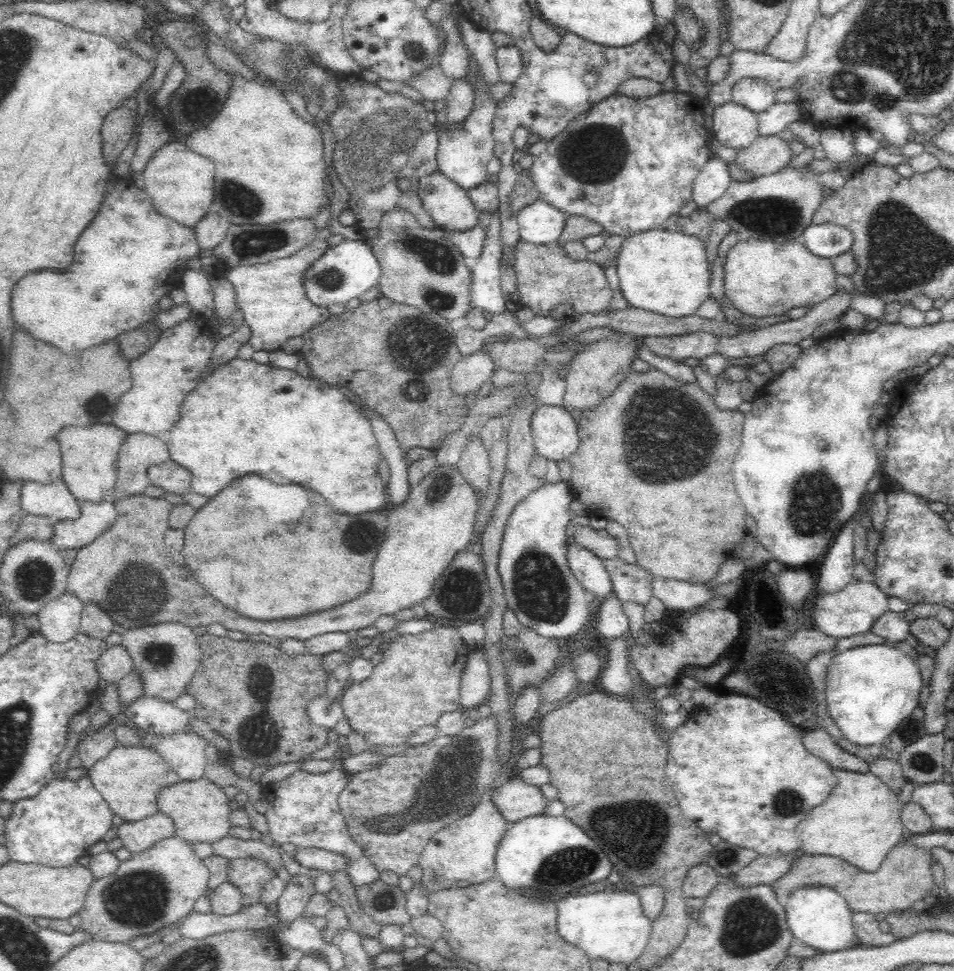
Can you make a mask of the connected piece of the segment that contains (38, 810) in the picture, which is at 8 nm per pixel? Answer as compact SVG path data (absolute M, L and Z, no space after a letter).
M87 775L77 780L70 780L67 777L54 778L36 796L17 800L12 804L12 813L5 818L5 830L3 832L6 836L5 847L10 861L22 864L43 864L52 868L72 866L80 856L88 854L88 848L104 838L111 829L111 820L115 815L102 795L94 788Z

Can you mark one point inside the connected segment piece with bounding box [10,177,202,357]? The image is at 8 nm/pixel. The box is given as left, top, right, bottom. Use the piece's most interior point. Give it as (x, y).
(129, 257)

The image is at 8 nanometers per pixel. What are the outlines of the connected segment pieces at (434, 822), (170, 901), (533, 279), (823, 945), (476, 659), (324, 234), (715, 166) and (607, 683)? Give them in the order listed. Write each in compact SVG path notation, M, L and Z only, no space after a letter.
M491 715L470 725L470 748L468 727L465 727L454 736L439 735L430 742L409 746L407 751L388 756L380 765L354 773L338 794L339 807L351 838L380 872L390 870L398 876L406 875L414 864L419 864L419 858L434 834L470 814L480 804L486 790L499 786L502 765L498 763L496 748L498 719Z
M170 837L159 840L142 852L133 853L128 860L121 861L116 872L95 880L88 889L82 910L77 913L82 918L80 931L106 942L126 943L155 930L169 927L193 911L200 896L207 896L209 872L204 861L193 851L192 844L180 838Z
M523 241L515 244L515 253L509 260L515 272L515 290L517 290L520 306L527 306L535 316L546 316L554 306L569 304L575 314L584 312L600 312L607 310L612 300L612 289L606 281L601 266L582 260L570 259L563 247L557 245L537 245Z
M802 886L784 898L785 915L793 938L803 945L823 952L848 949L856 943L851 919L853 910L833 888L827 886Z
M477 648L467 654L466 666L462 672L460 706L462 710L471 709L487 702L491 688L489 659L479 657Z
M326 226L318 231L308 246L292 256L262 264L238 263L224 270L223 277L228 279L236 291L236 306L243 314L243 322L251 330L249 344L254 351L278 351L288 338L302 336L308 329L332 316L326 306L316 306L307 300L302 282L303 272L330 248L330 236L330 229Z
M713 155L695 176L692 185L692 200L698 208L715 202L728 188L731 179L731 164Z
M627 632L622 636L614 637L608 649L608 660L606 660L606 668L599 674L601 688L604 693L619 697L629 696L633 688L630 674L628 673L628 657L626 645L634 646L634 639L630 637L628 642L625 641Z

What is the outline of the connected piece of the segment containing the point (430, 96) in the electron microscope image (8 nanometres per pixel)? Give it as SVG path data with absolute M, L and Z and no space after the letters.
M432 66L424 69L420 76L414 76L407 85L414 88L425 100L436 102L448 96L452 84L453 80L439 66Z

